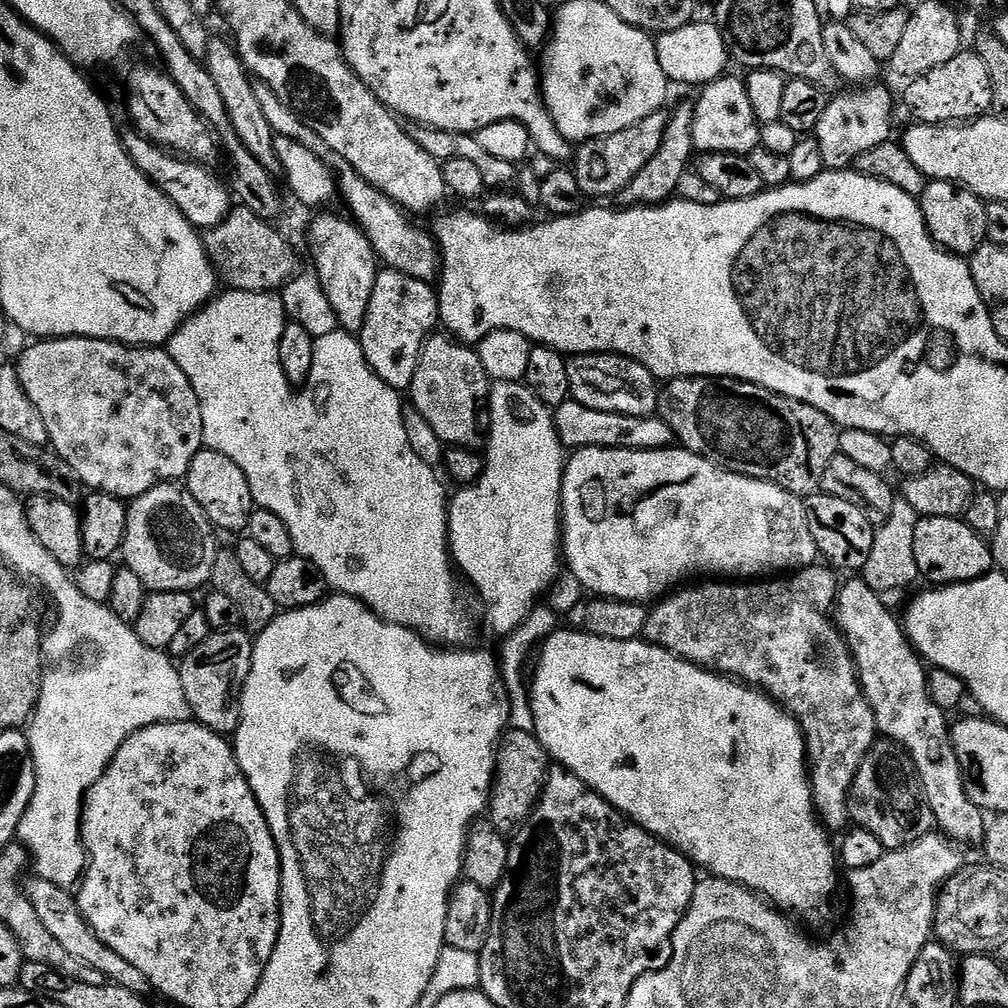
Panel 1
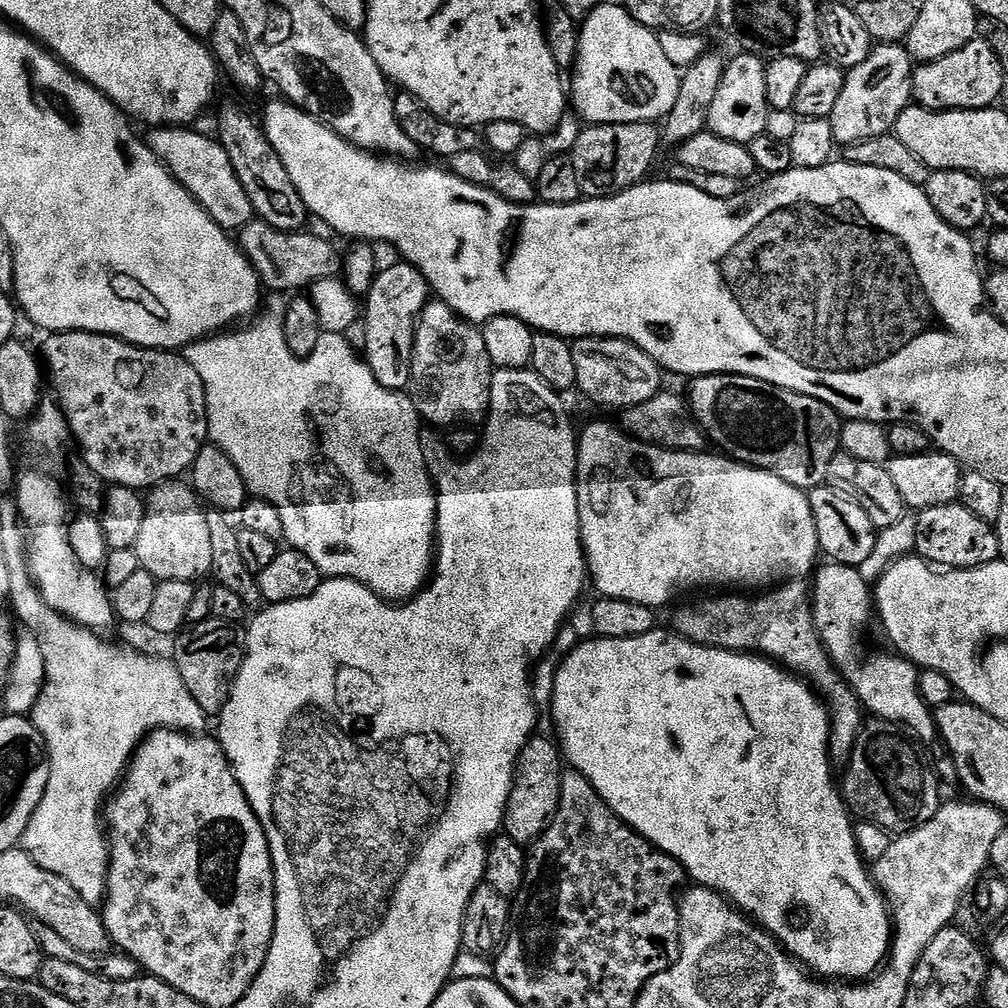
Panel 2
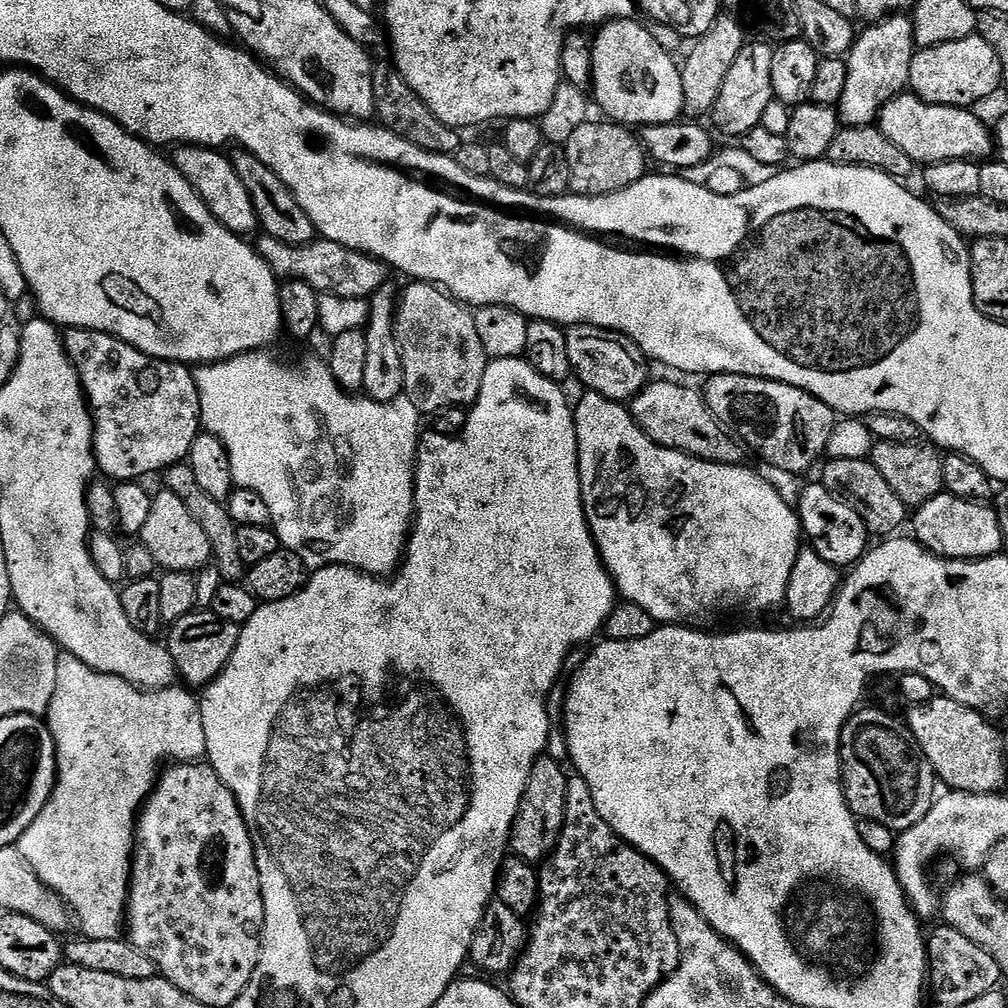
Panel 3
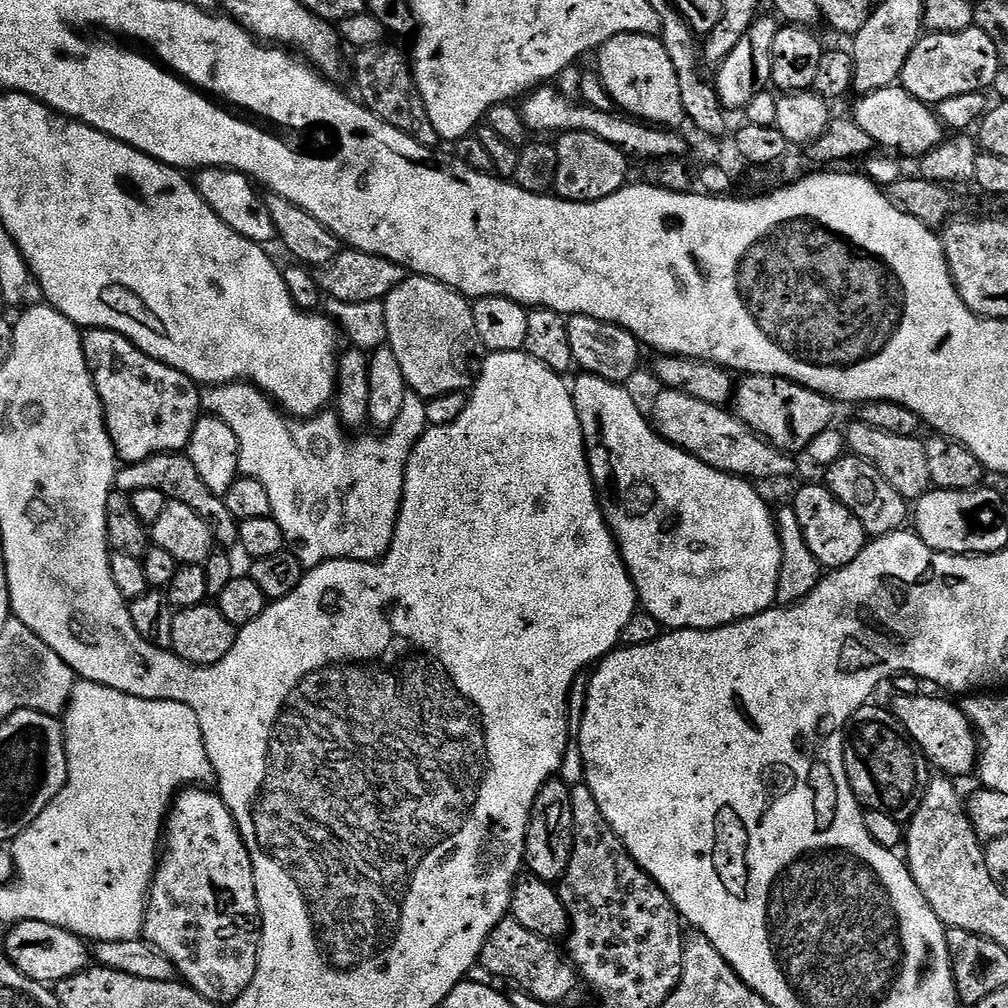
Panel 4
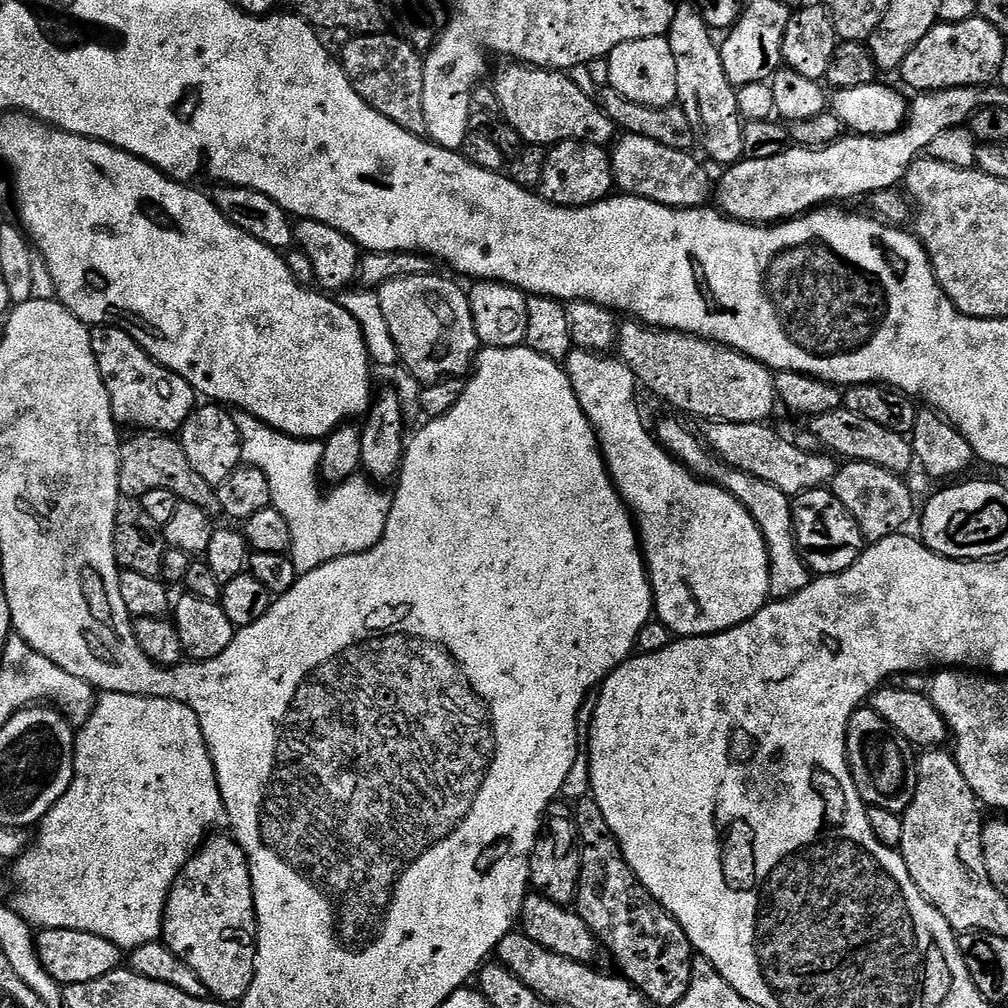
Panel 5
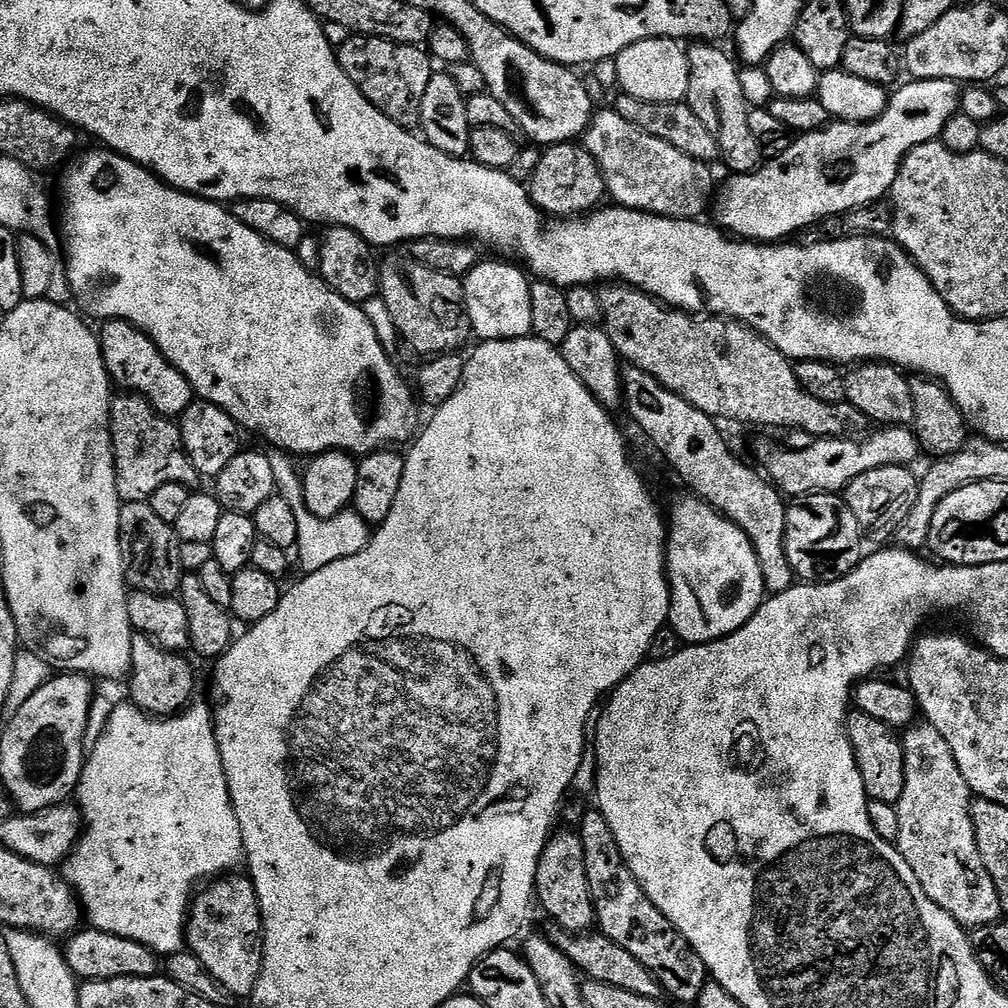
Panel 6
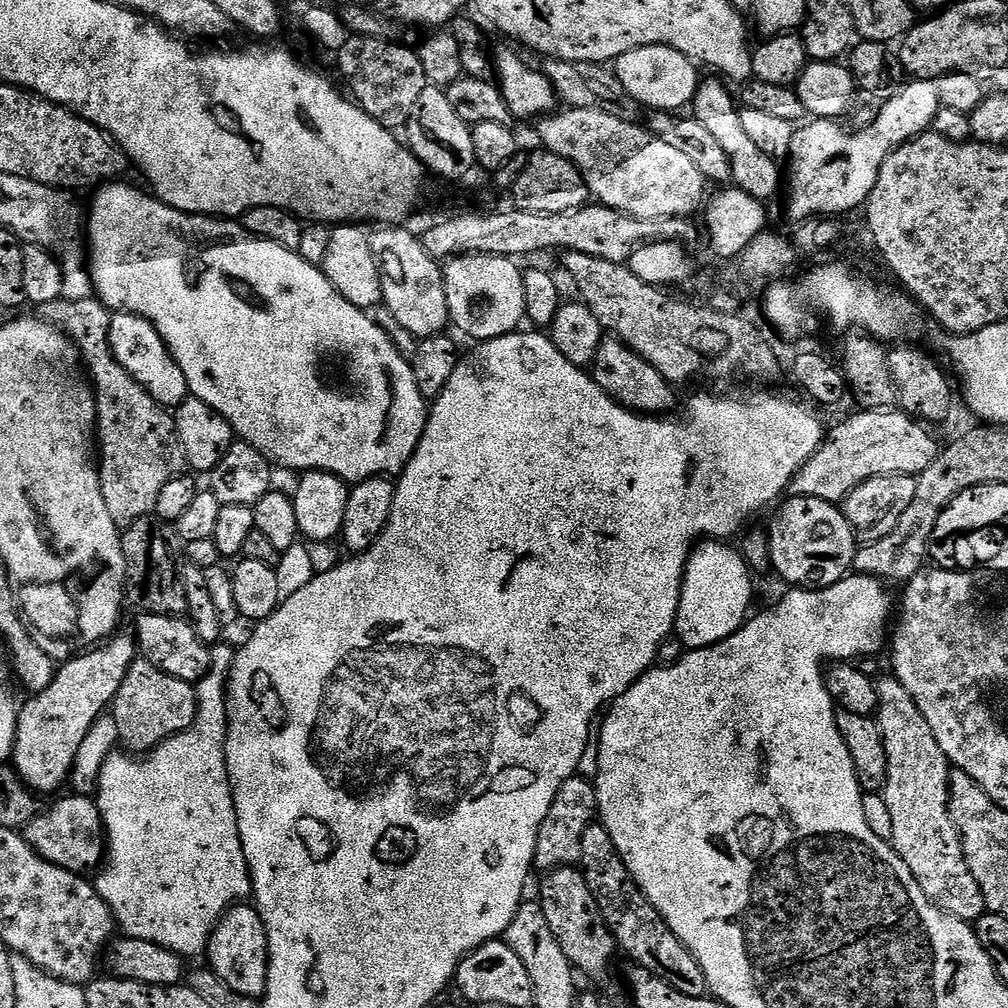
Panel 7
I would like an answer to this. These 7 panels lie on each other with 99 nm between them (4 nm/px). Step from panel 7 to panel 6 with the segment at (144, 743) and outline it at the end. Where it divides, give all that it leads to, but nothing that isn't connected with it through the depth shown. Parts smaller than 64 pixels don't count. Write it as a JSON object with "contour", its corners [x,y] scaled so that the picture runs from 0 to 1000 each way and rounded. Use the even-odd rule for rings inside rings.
{"contour":[[[132,630],[129,644],[130,697],[152,712],[166,712],[184,705],[191,693],[194,675],[190,672],[189,661],[181,654],[180,650],[156,642],[152,635]]]}

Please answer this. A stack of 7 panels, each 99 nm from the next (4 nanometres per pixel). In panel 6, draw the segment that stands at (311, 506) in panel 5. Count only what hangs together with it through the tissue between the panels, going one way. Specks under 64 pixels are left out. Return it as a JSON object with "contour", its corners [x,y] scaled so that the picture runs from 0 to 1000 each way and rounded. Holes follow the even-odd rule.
{"contour":[[[274,450],[269,453],[271,474],[274,475],[274,483],[277,491],[293,506],[294,511],[294,542],[292,552],[298,555],[299,568],[314,567],[319,562],[327,562],[327,558],[335,558],[339,554],[347,554],[355,550],[365,541],[367,535],[366,521],[351,506],[342,506],[335,511],[322,516],[312,513],[302,503],[301,482],[299,480],[299,469],[285,451]]]}

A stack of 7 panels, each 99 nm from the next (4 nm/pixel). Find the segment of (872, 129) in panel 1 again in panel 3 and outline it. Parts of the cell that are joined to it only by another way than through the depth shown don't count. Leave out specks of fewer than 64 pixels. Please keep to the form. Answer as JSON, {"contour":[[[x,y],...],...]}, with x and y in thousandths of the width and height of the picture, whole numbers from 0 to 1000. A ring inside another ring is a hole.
{"contour":[[[900,15],[881,16],[872,23],[858,27],[858,32],[848,37],[845,49],[839,53],[841,72],[839,73],[839,89],[835,89],[835,97],[831,104],[832,122],[843,127],[860,127],[870,122],[875,110],[888,95],[894,94],[901,87],[903,77],[903,62],[907,55],[908,26]]]}

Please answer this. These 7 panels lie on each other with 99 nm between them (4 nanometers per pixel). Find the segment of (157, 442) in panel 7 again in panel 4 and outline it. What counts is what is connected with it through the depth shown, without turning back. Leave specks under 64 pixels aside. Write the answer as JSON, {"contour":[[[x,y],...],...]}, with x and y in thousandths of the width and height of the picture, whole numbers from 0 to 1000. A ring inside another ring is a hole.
{"contour":[[[186,451],[150,452],[136,460],[120,463],[115,469],[115,484],[128,490],[137,486],[161,486],[161,490],[168,496],[188,502],[188,506],[192,506],[192,510],[196,510],[196,514],[208,522],[210,535],[219,545],[230,546],[238,539],[238,517],[232,514],[232,510],[228,510],[228,506],[224,506],[224,498],[219,493],[208,490],[204,478],[200,478],[196,466],[192,466],[192,458],[188,458]]]}

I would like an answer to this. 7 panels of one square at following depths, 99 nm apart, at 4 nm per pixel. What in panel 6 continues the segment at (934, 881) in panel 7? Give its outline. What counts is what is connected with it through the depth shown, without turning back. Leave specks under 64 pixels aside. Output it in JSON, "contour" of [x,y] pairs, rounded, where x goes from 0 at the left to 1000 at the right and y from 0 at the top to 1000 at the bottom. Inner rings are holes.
{"contour":[[[922,718],[911,719],[902,721],[893,734],[896,742],[897,776],[895,790],[887,799],[891,808],[888,840],[892,848],[896,849],[900,864],[911,878],[912,884],[949,917],[960,923],[975,921],[977,917],[987,917],[994,909],[992,889],[984,874],[970,860],[968,825],[964,821],[963,784],[954,772],[937,732]]]}

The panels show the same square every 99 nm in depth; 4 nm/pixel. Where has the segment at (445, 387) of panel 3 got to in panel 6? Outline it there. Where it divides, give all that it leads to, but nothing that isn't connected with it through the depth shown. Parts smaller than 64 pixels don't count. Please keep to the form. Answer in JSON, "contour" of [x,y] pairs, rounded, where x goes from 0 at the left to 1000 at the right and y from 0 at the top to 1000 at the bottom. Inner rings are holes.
{"contour":[[[398,256],[398,258],[393,258],[390,262],[385,262],[382,266],[378,265],[375,270],[375,294],[376,297],[381,297],[381,306],[385,309],[385,313],[389,316],[389,321],[393,324],[393,329],[410,345],[413,349],[418,349],[421,355],[430,355],[438,351],[451,350],[456,341],[456,321],[458,325],[458,282],[456,278],[451,278],[445,274],[436,274],[431,272],[427,268],[423,268],[415,264],[414,262],[406,260],[404,257]]]}

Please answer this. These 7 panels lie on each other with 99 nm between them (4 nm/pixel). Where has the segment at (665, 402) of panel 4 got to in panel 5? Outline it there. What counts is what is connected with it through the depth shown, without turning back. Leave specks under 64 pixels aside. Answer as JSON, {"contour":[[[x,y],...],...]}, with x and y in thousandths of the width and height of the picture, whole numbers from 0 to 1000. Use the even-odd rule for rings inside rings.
{"contour":[[[706,419],[696,429],[701,443],[710,449],[723,464],[733,464],[748,474],[756,474],[756,478],[764,478],[764,482],[772,482],[781,492],[791,493],[795,488],[803,488],[809,484],[824,481],[829,470],[830,457],[824,451],[800,449],[792,446],[785,436],[770,433],[770,429],[761,420],[757,421],[716,421]]]}

